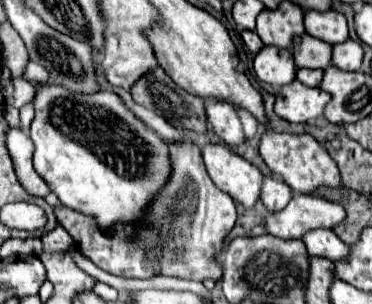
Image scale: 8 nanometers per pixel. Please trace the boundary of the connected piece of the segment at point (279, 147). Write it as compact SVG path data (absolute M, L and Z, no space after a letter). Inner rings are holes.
M266 131L260 139L260 155L274 175L278 175L294 193L314 193L316 187L340 187L340 175L328 151L308 133L290 135Z

